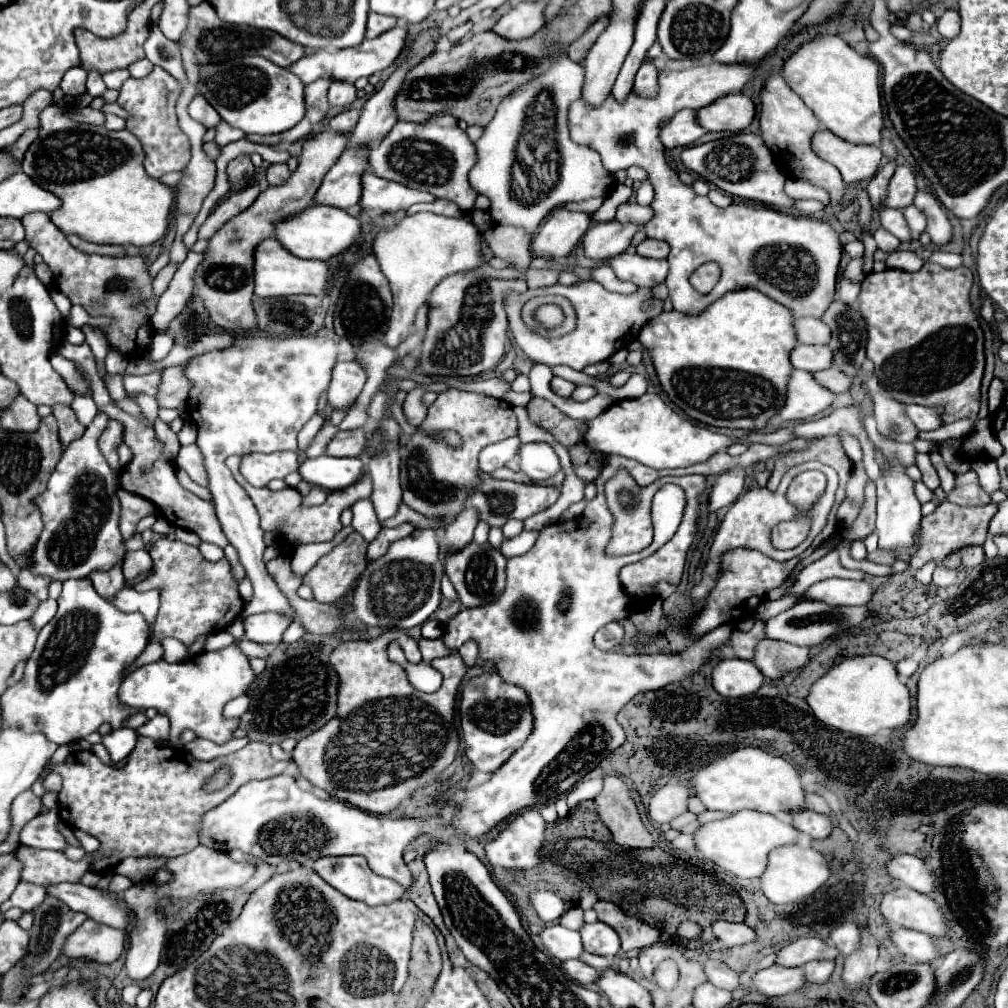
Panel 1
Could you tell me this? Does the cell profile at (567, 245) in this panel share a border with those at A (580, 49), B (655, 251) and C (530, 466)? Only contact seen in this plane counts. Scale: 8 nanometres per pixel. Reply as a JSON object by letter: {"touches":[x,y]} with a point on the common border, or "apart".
{"A":"apart","B":"apart","C":"apart"}

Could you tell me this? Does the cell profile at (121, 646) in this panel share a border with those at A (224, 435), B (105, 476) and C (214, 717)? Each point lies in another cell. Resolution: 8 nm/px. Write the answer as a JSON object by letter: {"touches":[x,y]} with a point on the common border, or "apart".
{"A":"apart","B":{"touches":[75,578]},"C":{"touches":[124,702]}}

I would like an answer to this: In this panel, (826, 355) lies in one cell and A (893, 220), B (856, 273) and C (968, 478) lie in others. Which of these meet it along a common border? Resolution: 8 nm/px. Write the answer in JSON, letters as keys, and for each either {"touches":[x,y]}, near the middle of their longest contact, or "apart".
{"A":"apart","B":"apart","C":"apart"}

